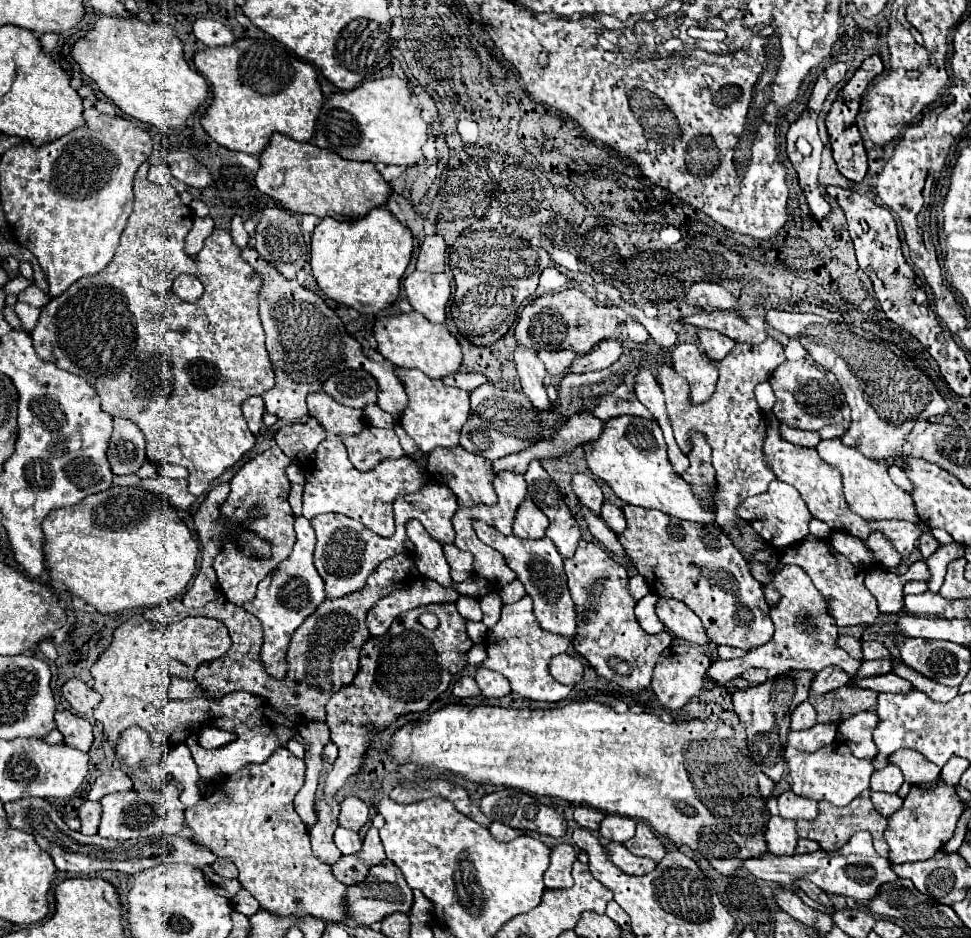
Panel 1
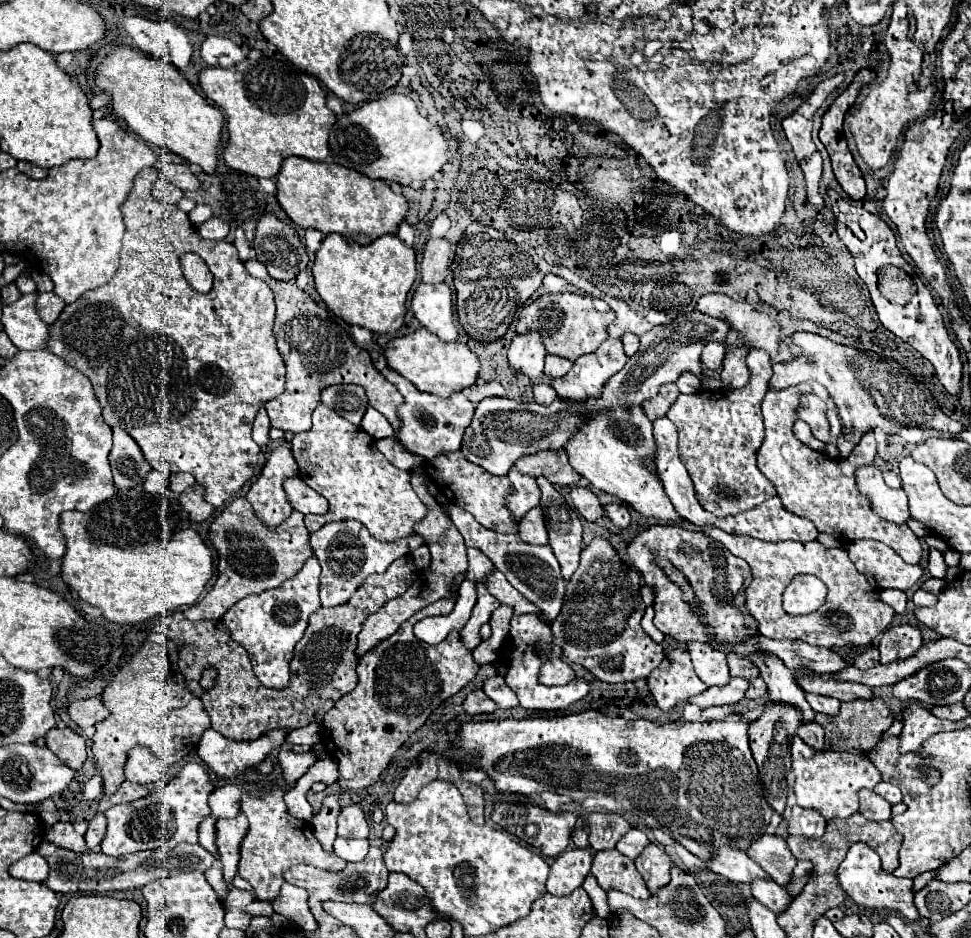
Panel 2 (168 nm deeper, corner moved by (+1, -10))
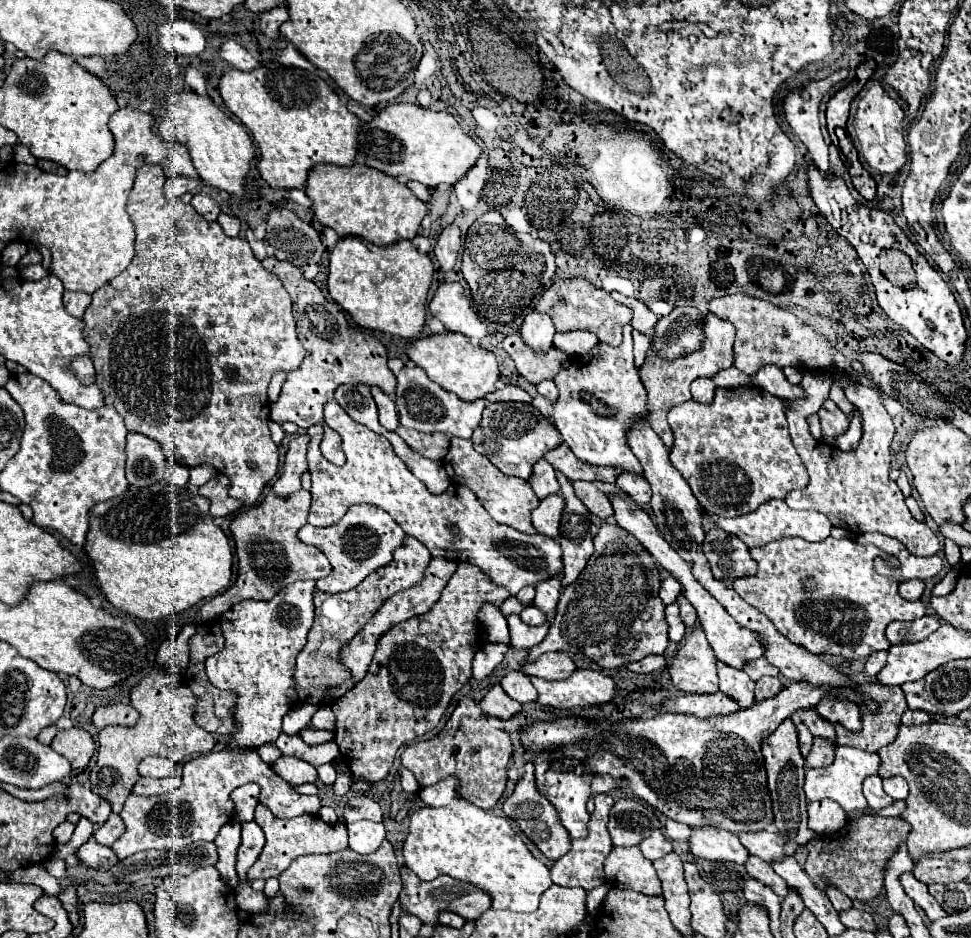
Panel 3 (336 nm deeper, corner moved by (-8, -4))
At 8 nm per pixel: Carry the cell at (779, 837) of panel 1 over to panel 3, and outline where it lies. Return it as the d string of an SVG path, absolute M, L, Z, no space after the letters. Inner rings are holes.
M757 831L757 833L737 833L743 847L749 851L749 855L755 855L767 863L773 859L783 859L785 851L785 839L777 831Z

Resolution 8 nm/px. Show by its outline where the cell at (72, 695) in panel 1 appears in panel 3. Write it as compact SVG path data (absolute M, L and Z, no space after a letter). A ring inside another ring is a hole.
M115 703L115 705L105 705L99 707L93 713L93 725L97 729L105 729L109 725L123 725L123 727L133 727L133 723L137 723L139 713L135 707L131 705L123 705L123 703Z

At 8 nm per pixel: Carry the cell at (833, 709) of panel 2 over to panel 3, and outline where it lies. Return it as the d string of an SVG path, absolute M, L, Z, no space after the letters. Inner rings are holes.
M829 695L815 707L815 711L819 713L819 717L823 717L829 723L835 723L835 725L839 723L849 731L861 731L859 707L849 703L849 701L843 701L835 695Z

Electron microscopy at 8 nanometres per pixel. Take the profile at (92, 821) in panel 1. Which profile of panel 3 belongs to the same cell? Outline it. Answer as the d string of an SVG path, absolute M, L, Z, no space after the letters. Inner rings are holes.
M111 813L111 817L107 819L107 823L101 825L101 827L93 833L93 837L97 839L97 843L101 843L101 845L105 845L105 847L111 847L111 845L123 835L123 831L125 831L123 819L121 819L117 813Z

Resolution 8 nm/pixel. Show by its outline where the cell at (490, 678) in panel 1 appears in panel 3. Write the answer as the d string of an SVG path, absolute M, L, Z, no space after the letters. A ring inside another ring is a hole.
M511 671L501 679L501 687L505 689L505 693L519 701L519 703L531 703L537 701L537 689L533 687L531 679L521 675L521 671Z

